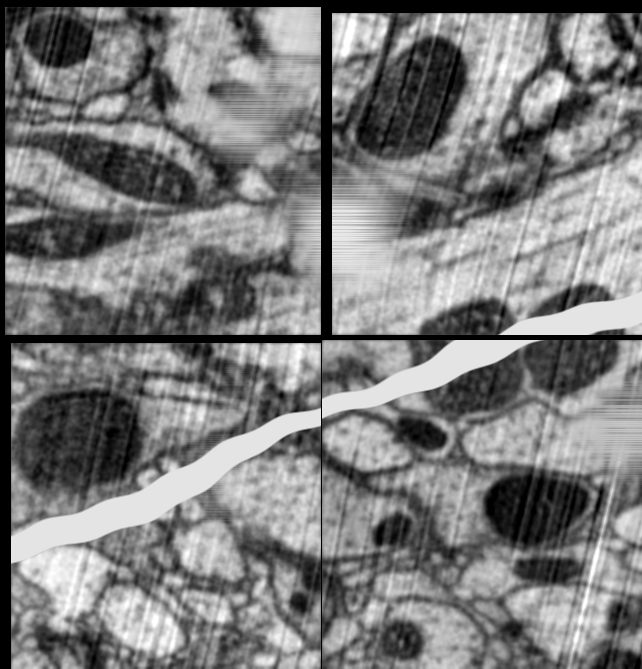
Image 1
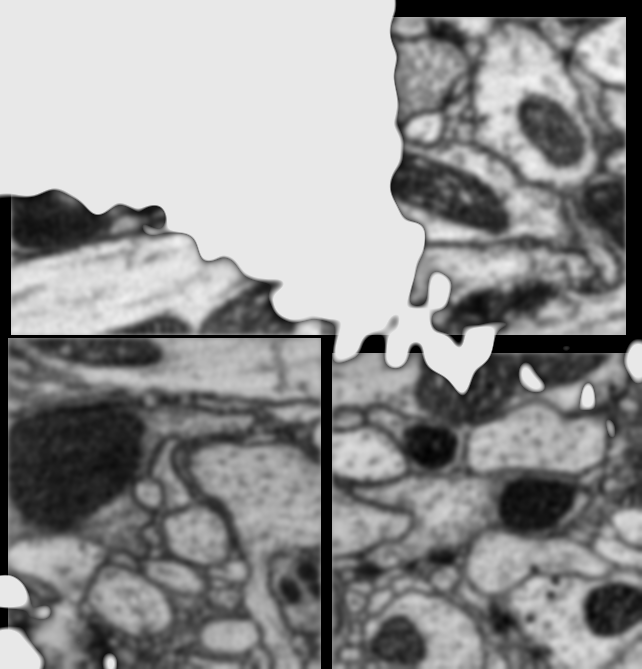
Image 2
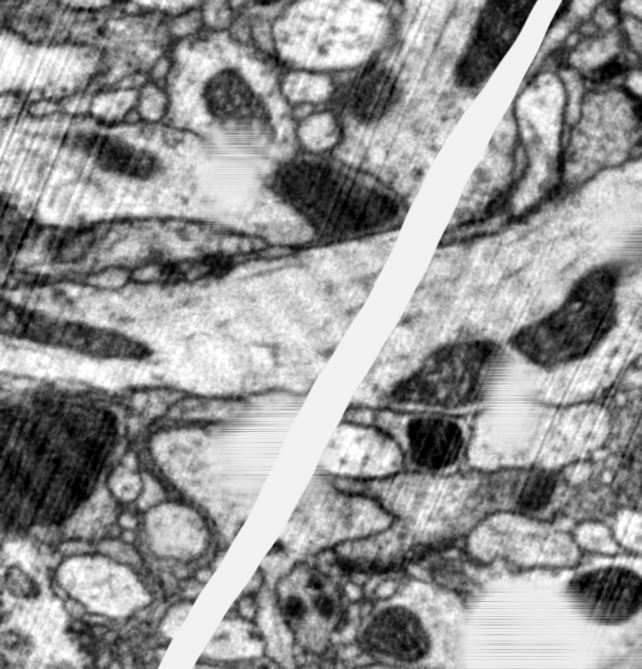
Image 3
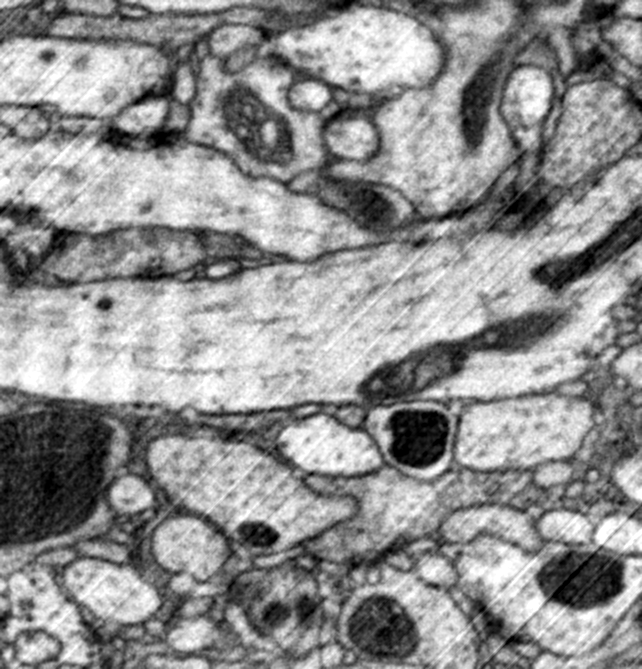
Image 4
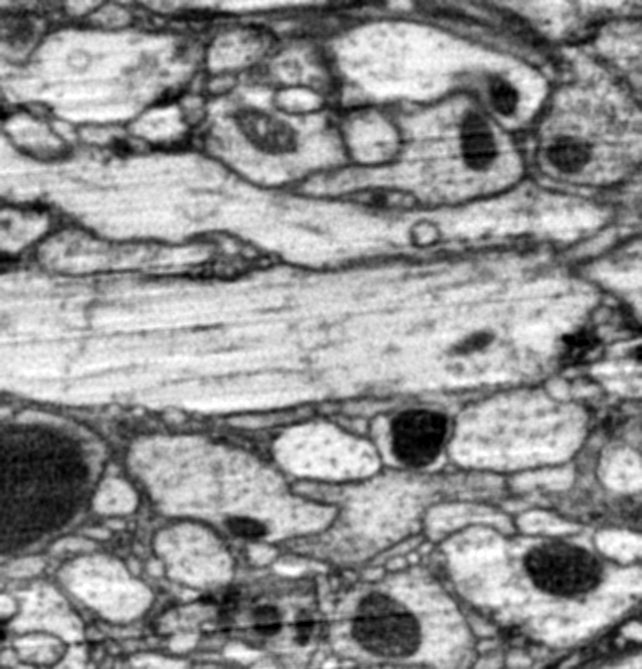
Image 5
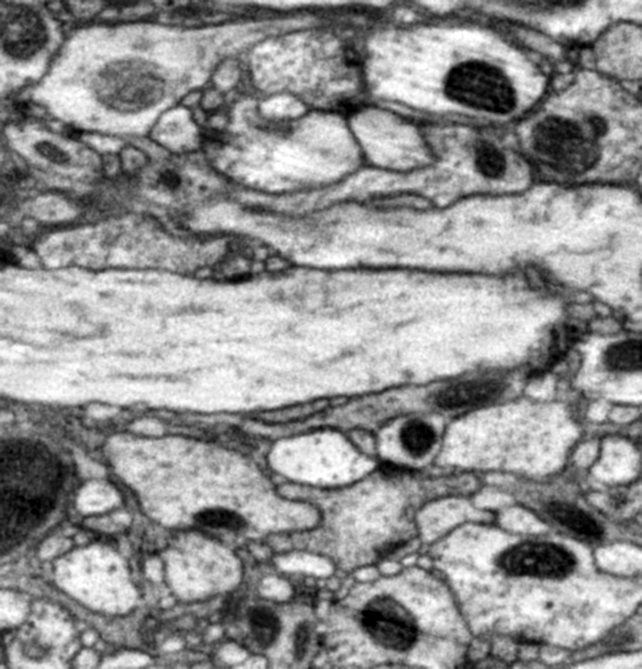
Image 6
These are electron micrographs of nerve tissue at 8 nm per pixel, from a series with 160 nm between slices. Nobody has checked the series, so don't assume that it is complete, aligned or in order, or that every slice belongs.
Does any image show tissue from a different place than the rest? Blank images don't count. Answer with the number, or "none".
none

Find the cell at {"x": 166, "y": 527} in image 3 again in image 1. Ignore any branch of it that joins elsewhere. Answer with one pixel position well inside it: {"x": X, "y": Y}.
{"x": 210, "y": 550}

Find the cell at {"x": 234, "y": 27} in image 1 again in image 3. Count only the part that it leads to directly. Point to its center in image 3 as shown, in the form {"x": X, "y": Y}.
{"x": 232, "y": 93}

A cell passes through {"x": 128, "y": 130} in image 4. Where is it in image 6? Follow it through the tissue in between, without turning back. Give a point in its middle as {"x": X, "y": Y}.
{"x": 178, "y": 131}

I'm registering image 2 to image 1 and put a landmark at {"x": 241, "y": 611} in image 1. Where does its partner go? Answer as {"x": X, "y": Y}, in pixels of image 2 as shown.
{"x": 230, "y": 589}

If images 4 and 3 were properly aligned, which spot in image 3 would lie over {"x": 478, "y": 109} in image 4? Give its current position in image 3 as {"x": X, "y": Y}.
{"x": 463, "y": 101}

